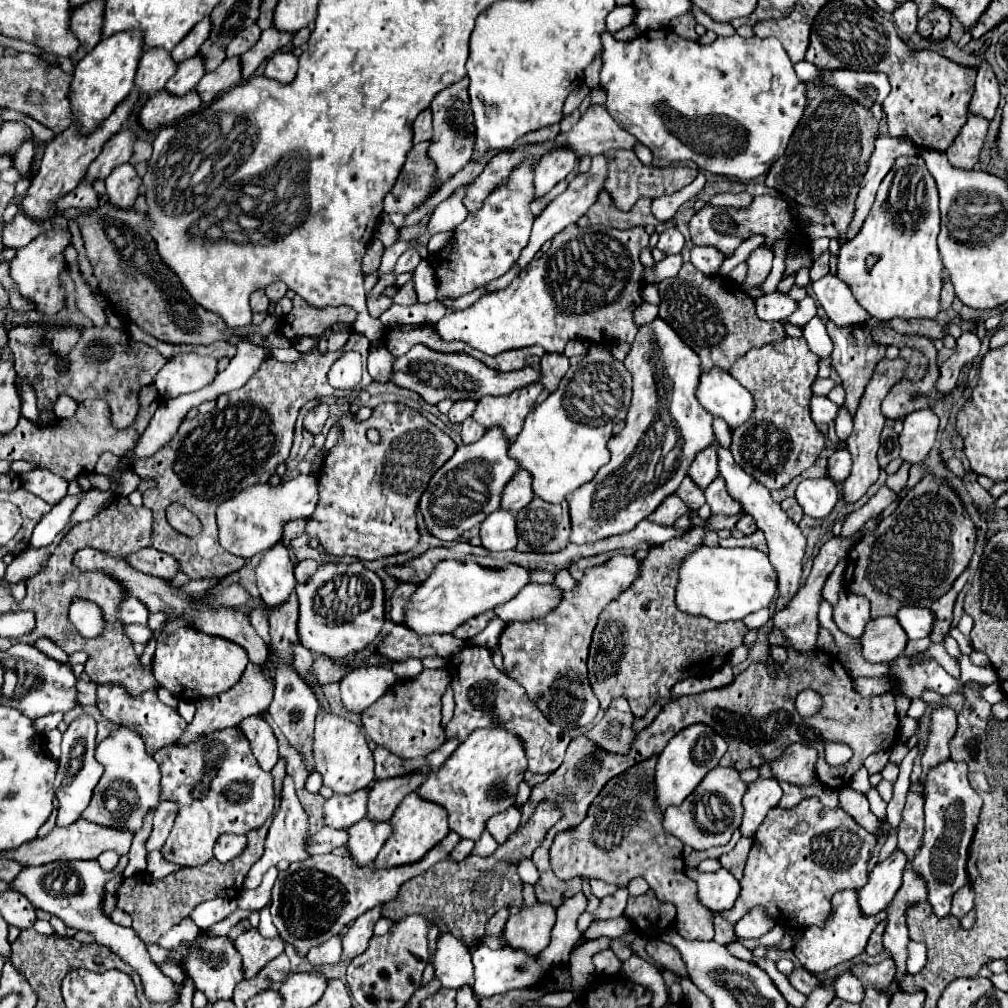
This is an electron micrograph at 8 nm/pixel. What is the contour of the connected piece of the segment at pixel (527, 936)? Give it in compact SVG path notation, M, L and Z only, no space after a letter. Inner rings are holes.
M536 902L534 906L522 906L516 916L506 922L502 940L506 946L524 950L530 956L542 952L550 942L550 930L556 922L556 910L546 902Z

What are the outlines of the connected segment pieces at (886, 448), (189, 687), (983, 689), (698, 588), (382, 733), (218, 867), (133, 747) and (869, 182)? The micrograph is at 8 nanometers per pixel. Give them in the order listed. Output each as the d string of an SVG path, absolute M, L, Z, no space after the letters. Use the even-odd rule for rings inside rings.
M892 420L886 422L882 436L880 436L880 450L878 450L878 464L884 468L890 460L898 458L900 444L898 444L898 434L892 430Z
M178 628L176 632L157 638L156 654L152 660L152 670L160 686L164 686L178 700L198 700L212 698L220 692L230 690L244 672L248 664L246 652L224 638L206 636L196 628Z
M970 682L974 688L978 688L980 690L980 694L982 694L982 698L986 700L986 702L990 702L990 704L996 704L996 702L1000 702L1000 700L1004 700L1006 696L1004 696L1004 692L1002 692L1002 686L996 682L996 684L990 684L990 686L982 686L982 684L976 684L976 682Z
M702 544L684 558L678 570L676 606L690 616L706 616L712 622L742 620L750 612L768 608L776 596L776 572L764 552L754 548L708 548Z
M446 668L424 669L412 680L396 682L376 704L374 708L366 708L362 712L362 726L366 734L378 744L388 748L392 754L400 758L424 758L424 754L430 754L438 746L446 742L444 730L442 730L442 694L432 694L430 688L442 688L446 690L450 682L450 674Z
M273 817L268 818L258 830L250 830L250 834L246 834L248 848L232 862L222 864L216 858L212 858L210 862L206 862L202 866L182 868L180 872L170 874L162 880L152 878L148 872L138 872L130 878L124 878L124 882L120 884L120 888L116 892L116 896L118 896L116 906L132 916L134 930L138 932L138 936L144 938L146 942L154 944L166 930L170 930L174 924L178 924L180 918L186 918L194 910L194 906L198 906L200 902L220 898L220 896L222 898L226 898L226 896L236 898L242 892L242 882L244 882L248 870L252 868L252 864L256 860L262 858L264 840L266 840L272 819ZM150 924L154 924L154 928Z
M120 726L98 744L96 760L104 766L104 774L96 784L90 806L84 810L82 818L102 826L140 830L144 814L160 802L160 768L154 758L146 754L142 738Z
M878 136L876 148L874 148L872 158L868 162L868 170L864 174L864 180L860 182L858 198L856 198L856 204L854 204L854 218L850 222L850 232L846 232L846 242L850 242L858 234L858 228L862 228L862 224L864 224L864 220L866 220L870 208L872 208L876 190L878 190L882 178L894 166L896 158L900 158L900 156L914 156L918 152L920 150L908 138Z

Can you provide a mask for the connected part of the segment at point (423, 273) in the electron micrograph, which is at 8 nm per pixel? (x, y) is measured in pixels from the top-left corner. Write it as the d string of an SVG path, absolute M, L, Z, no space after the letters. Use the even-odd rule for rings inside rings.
M422 260L413 272L414 288L419 303L436 300L437 285L434 270L426 260Z

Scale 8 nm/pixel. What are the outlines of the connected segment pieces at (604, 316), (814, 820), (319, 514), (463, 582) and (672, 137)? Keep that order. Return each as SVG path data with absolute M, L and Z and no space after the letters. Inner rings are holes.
M576 224L566 226L566 230L554 236L548 252L532 260L510 282L508 288L482 296L462 312L446 314L440 318L440 322L434 324L434 328L442 340L466 342L470 348L488 356L496 356L506 350L528 348L534 344L542 346L548 354L562 354L570 338L580 338L590 344L596 342L598 346L610 346L614 340L632 342L638 332L638 326L632 320L632 312L642 304L640 278L644 266L640 264L638 256L640 250L648 246L648 238L650 236L644 226L634 226L628 230L614 230L606 226L580 228Z
M806 798L794 808L772 808L754 836L754 846L750 850L744 878L740 882L740 896L732 910L722 912L722 916L736 924L754 906L764 906L768 916L782 928L808 928L824 926L830 914L830 898L840 890L858 890L868 882L868 860L876 846L876 836L858 826L850 814L842 808L824 808L818 798Z
M398 402L380 404L364 422L356 422L346 412L336 420L336 426L342 434L322 464L320 500L308 520L308 536L318 536L322 548L340 558L376 560L412 550L420 538L414 516L418 500L434 472L454 454L456 444L420 412ZM368 428L378 430L378 444L368 442Z
M442 560L436 564L432 574L422 584L418 584L416 592L406 602L408 606L404 610L402 624L420 636L450 634L468 618L474 618L514 598L528 582L530 582L528 570L516 564L508 564L502 570L490 570L478 566L476 562Z
M664 28L664 30L650 30L648 36L640 36L640 38L634 38L630 42L618 42L618 40L612 38L610 32L604 32L602 34L602 44L604 44L604 52L602 52L600 86L602 86L602 90L608 96L606 108L612 114L612 118L616 122L620 122L620 126L624 130L628 130L632 136L636 136L636 140L640 144L644 144L646 148L650 148L650 152L652 152L654 158L662 158L662 160L668 160L668 162L692 160L702 170L708 170L712 174L732 176L732 178L738 178L738 180L746 182L750 178L756 178L756 176L768 172L768 168L772 166L772 162L776 162L784 154L784 150L788 146L788 140L790 140L794 128L798 126L798 120L802 118L802 110L806 106L804 84L798 80L798 76L796 76L796 72L792 68L792 62L790 62L788 54L782 48L782 44L780 44L778 38L766 38L766 40L762 40L758 36L754 36L754 38L742 38L742 36L734 34L730 38L718 36L712 44L702 46L698 42L684 40L676 32Z

